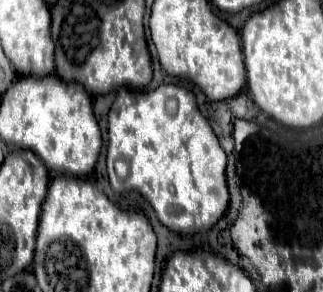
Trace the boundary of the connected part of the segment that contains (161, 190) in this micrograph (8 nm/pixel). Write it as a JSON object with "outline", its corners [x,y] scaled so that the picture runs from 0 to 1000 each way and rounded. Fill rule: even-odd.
{"outline":[[[498,291],[486,298],[480,312],[399,312],[399,305],[368,305],[362,312],[362,332],[344,360],[344,380],[337,380],[337,497],[331,497],[331,592],[337,592],[337,627],[344,627],[344,647],[356,661],[387,661],[399,647],[424,654],[480,723],[486,750],[536,798],[573,798],[573,805],[591,805],[591,798],[616,798],[616,791],[647,791],[684,743],[690,729],[703,723],[703,702],[709,702],[709,661],[703,661],[703,620],[697,620],[697,565],[703,565],[703,538],[697,538],[697,517],[684,510],[678,497],[678,476],[666,469],[653,428],[641,421],[641,408],[616,387],[610,373],[610,353],[604,353],[604,325],[567,298],[548,298],[548,291]],[[381,545],[393,565],[399,565],[399,586],[393,586],[393,606],[387,613],[368,613],[356,599],[356,551]]]}

